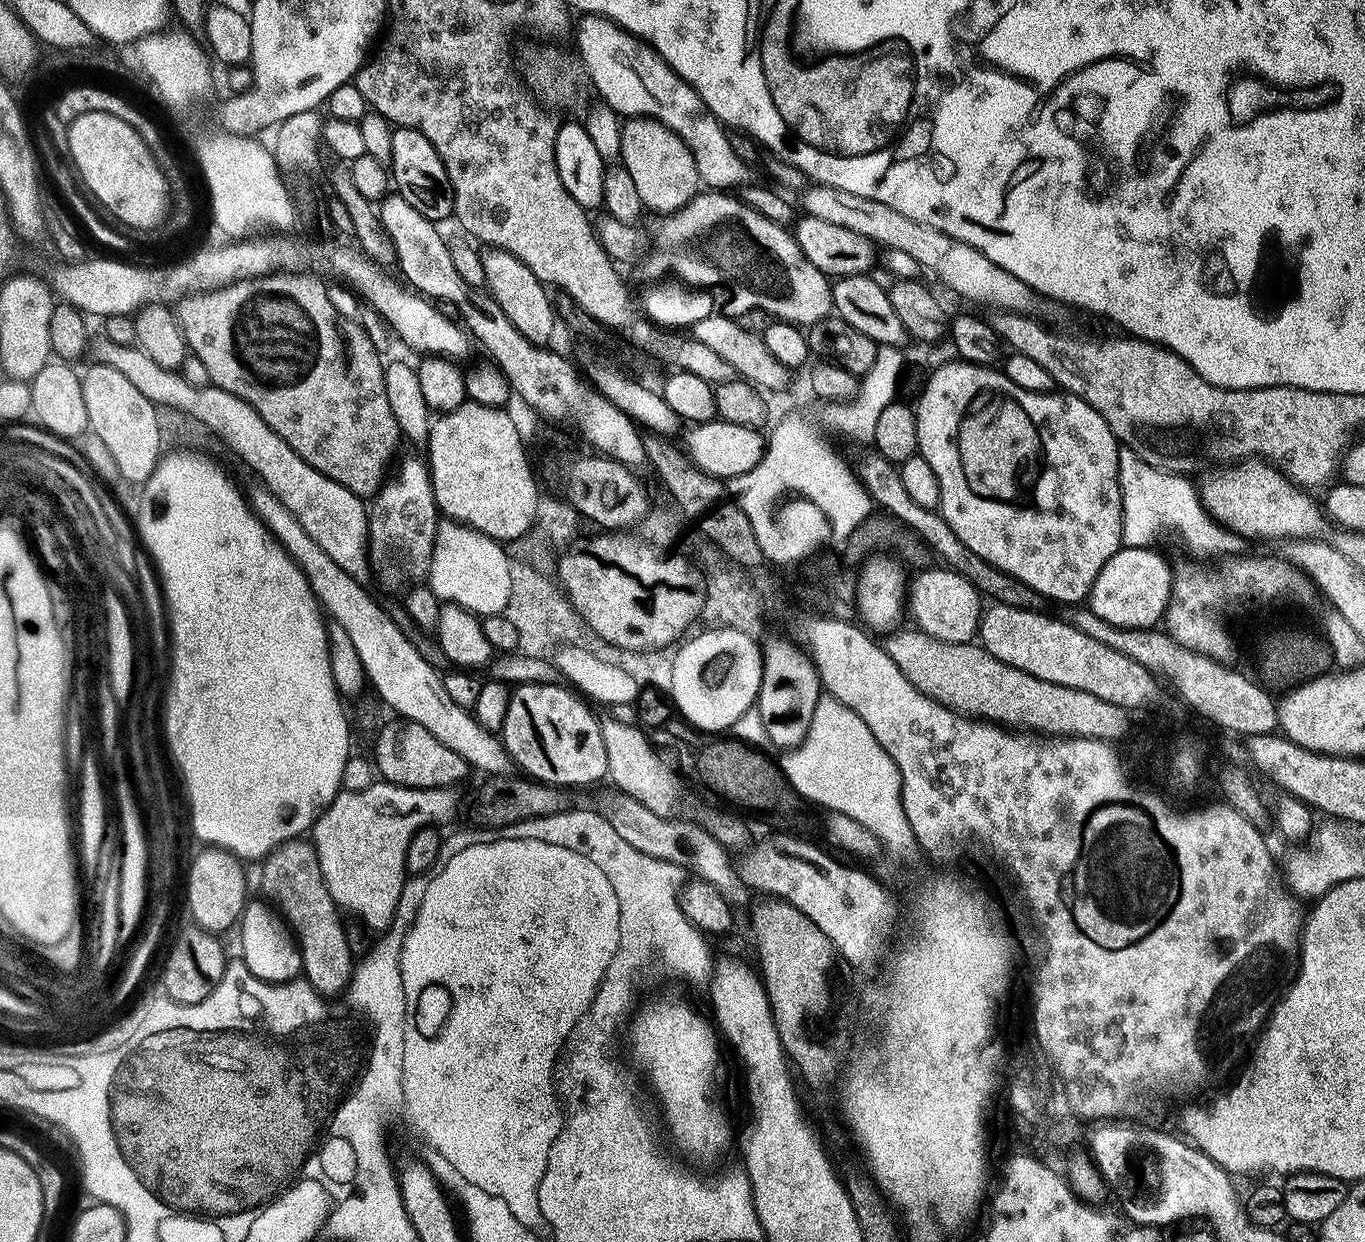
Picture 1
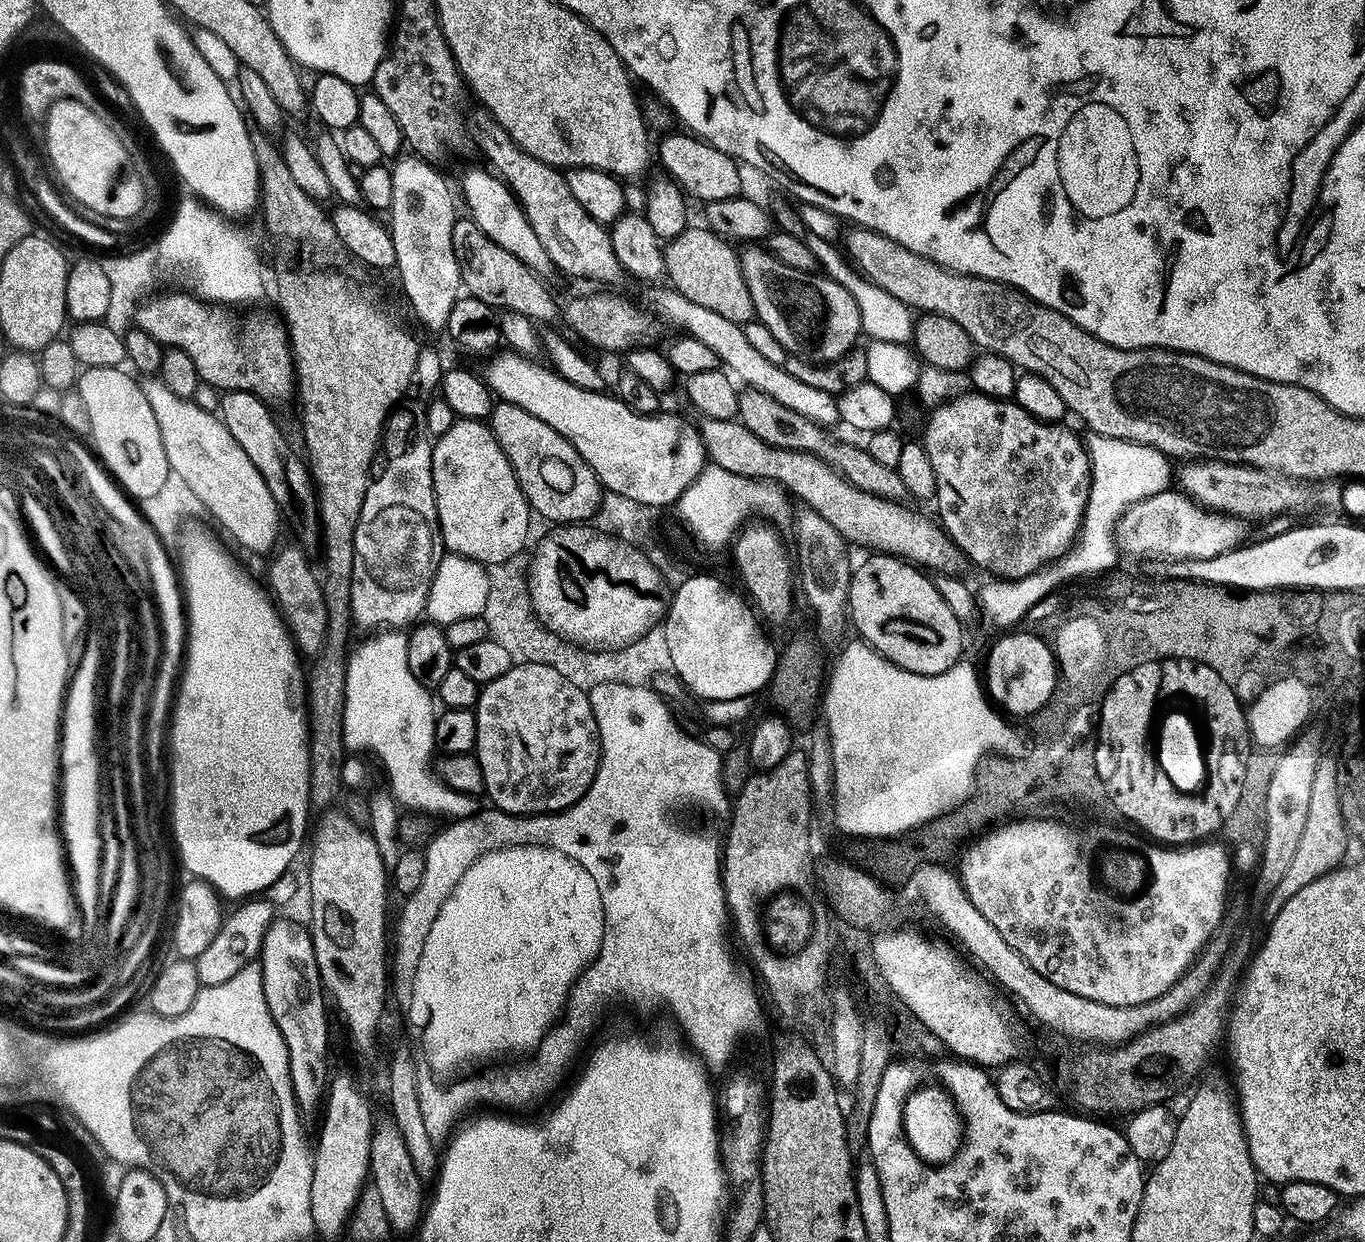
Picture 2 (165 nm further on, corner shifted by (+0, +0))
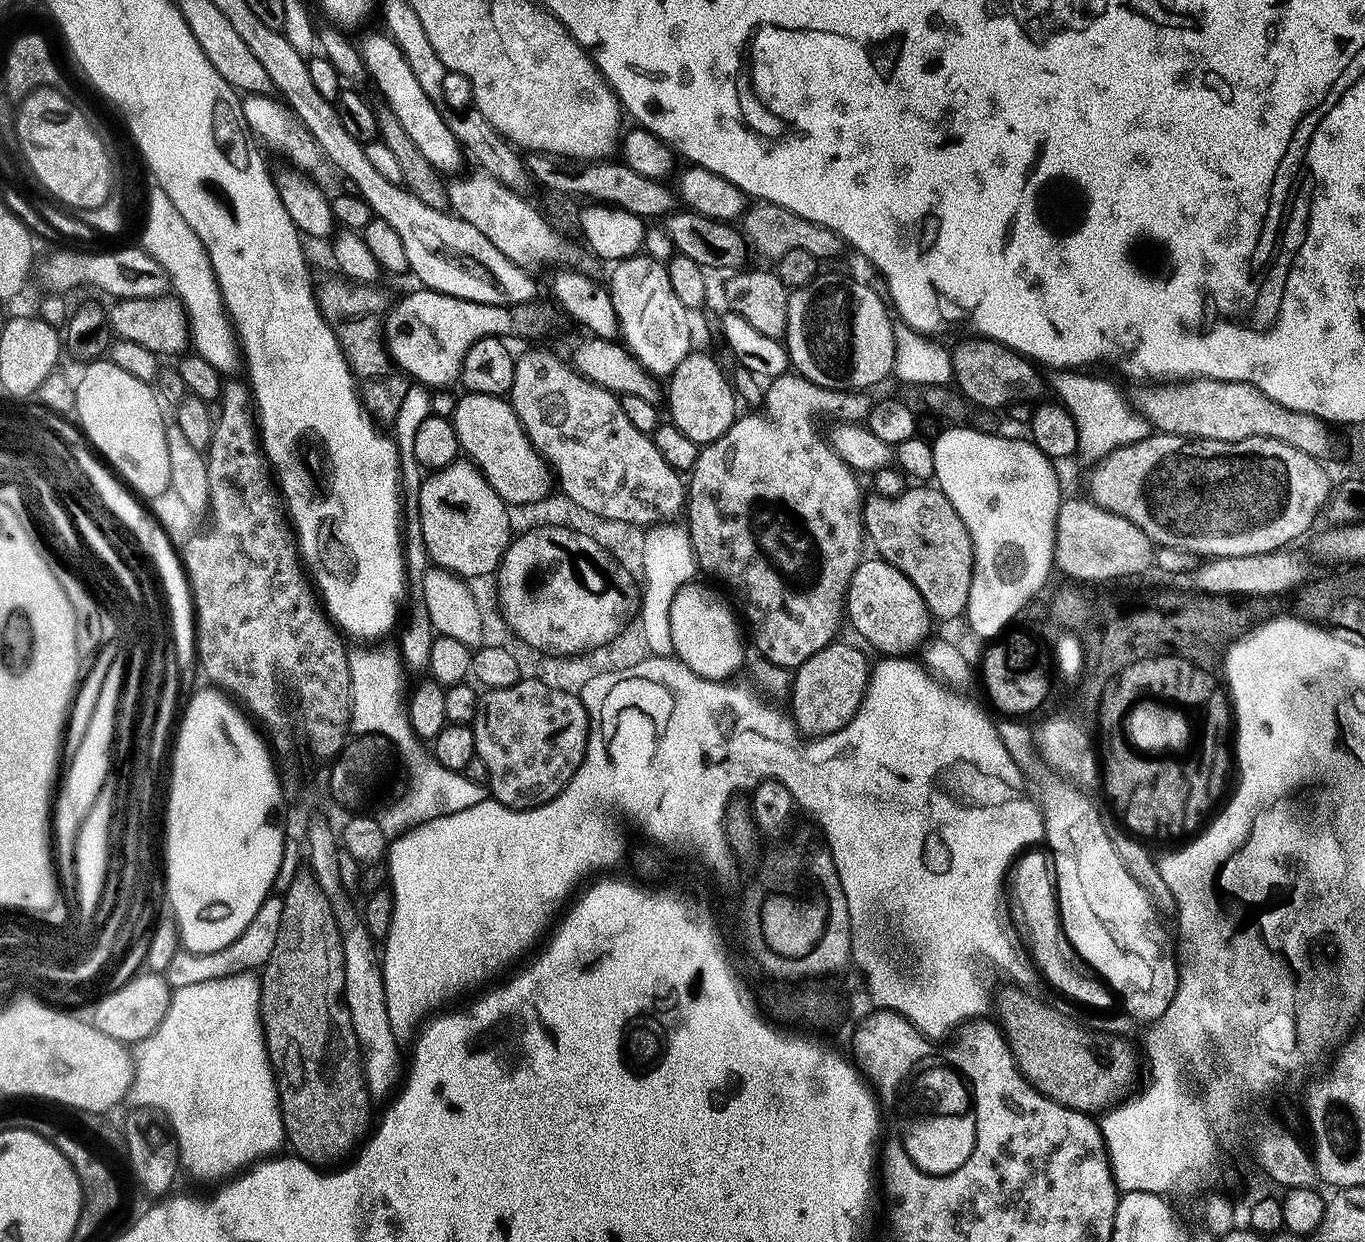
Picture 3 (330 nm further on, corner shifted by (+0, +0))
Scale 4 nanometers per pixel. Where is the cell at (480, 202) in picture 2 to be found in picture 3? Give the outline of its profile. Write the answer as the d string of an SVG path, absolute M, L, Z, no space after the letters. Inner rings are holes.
M368 36L364 41L359 41L358 49L371 83L376 83L377 90L384 95L383 103L398 116L398 121L423 157L440 174L454 171L460 164L460 156L462 157L460 144L454 138L446 116L440 113L441 109L432 104L430 98L426 98L422 86L418 86L418 78L414 78L406 58L400 53L391 36Z

